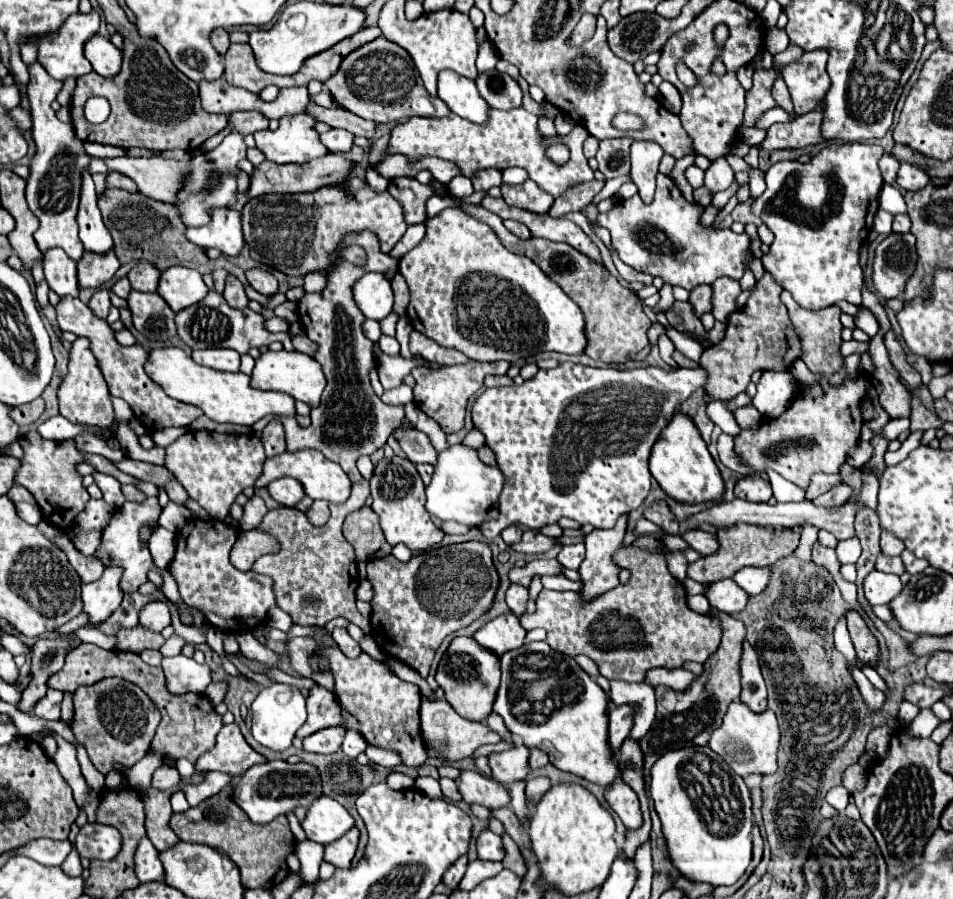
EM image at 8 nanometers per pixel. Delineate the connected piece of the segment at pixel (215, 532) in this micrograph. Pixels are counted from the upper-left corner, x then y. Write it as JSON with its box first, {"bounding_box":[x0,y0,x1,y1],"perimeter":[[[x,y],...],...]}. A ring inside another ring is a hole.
{"bounding_box":[169,519,277,633],"perimeter":[[[191,519],[177,533],[177,551],[169,565],[171,575],[179,583],[183,603],[201,611],[207,623],[223,633],[253,631],[267,621],[271,607],[277,605],[271,577],[255,571],[243,573],[229,563],[229,551],[237,541],[237,533],[217,519]]]}

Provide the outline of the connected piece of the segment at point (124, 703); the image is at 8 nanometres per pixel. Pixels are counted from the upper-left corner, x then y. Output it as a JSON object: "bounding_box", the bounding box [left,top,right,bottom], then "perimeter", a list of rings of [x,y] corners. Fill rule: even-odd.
{"bounding_box":[71,677,161,775],"perimeter":[[[117,677],[103,679],[93,687],[79,687],[73,695],[73,703],[75,721],[71,729],[85,745],[87,755],[99,773],[107,775],[109,771],[115,771],[115,763],[133,767],[149,751],[161,715],[137,685]]]}

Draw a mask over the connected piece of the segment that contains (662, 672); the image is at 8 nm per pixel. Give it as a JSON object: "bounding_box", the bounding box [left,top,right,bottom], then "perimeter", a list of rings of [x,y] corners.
{"bounding_box":[645,667,697,691],"perimeter":[[[677,667],[677,669],[653,669],[649,671],[645,683],[649,683],[651,687],[657,687],[657,685],[667,685],[675,691],[683,691],[687,689],[693,681],[697,681],[697,675],[691,673],[689,669],[683,669],[683,667]]]}

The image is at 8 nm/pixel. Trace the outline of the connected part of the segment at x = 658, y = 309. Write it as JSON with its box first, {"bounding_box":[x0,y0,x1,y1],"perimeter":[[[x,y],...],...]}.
{"bounding_box":[653,285,675,315],"perimeter":[[[663,285],[663,289],[659,291],[659,295],[661,295],[659,303],[653,307],[653,313],[655,313],[655,315],[657,315],[657,313],[667,313],[667,311],[673,307],[673,303],[675,303],[669,285]]]}

